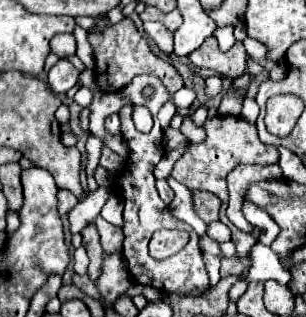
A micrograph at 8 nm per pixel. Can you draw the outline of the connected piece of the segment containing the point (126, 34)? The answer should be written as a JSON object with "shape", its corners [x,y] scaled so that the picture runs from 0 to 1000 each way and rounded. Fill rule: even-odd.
{"shape":[[[402,57],[376,82],[343,88],[337,107],[304,107],[304,95],[291,95],[291,132],[310,158],[310,208],[317,208],[310,215],[310,246],[317,246],[317,265],[337,290],[389,290],[448,233],[520,240],[552,290],[578,290],[585,278],[598,278],[598,246],[585,240],[585,227],[552,196],[513,183],[493,164],[467,107],[441,88],[441,76],[428,76],[428,57]]]}

